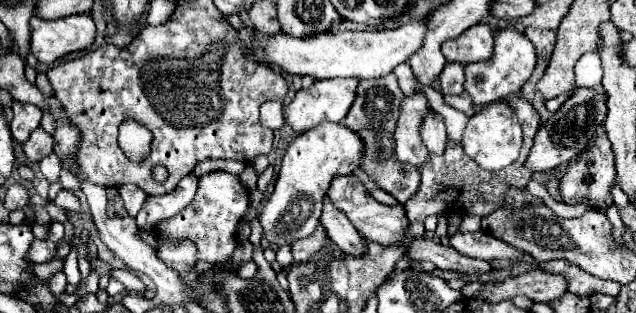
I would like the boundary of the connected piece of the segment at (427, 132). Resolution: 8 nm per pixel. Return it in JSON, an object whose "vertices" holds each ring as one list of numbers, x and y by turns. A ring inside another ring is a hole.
{"vertices":[[436,112,428,114,424,118,420,134,422,134,422,142,426,144,426,148,428,148,430,154,444,152,448,136,446,136,446,128,444,128,444,122,442,122,440,114,436,114]]}

